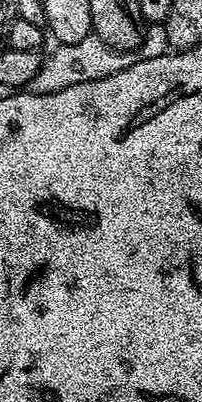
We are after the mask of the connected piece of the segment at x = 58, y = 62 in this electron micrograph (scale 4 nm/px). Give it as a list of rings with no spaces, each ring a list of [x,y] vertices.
[[[152,23],[146,28],[143,43],[136,51],[118,51],[105,41],[101,41],[94,33],[85,36],[76,43],[64,43],[54,48],[56,51],[44,58],[43,68],[37,73],[33,84],[34,90],[40,95],[65,89],[69,85],[77,85],[81,81],[101,81],[101,77],[109,77],[113,73],[121,73],[121,69],[129,69],[142,59],[161,57],[168,54],[167,28],[162,23]]]

